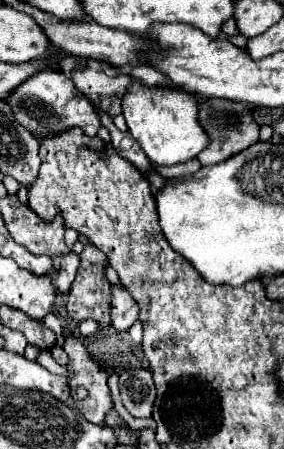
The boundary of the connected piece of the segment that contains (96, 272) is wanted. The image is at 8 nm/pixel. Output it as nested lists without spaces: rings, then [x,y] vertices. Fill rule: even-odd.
[[[86,245],[84,253],[80,255],[80,267],[76,273],[76,279],[72,283],[72,291],[66,297],[66,311],[74,321],[84,321],[84,319],[94,319],[100,327],[106,327],[110,323],[110,283],[106,279],[106,269],[108,259],[104,257],[104,253],[100,253],[96,247]]]

